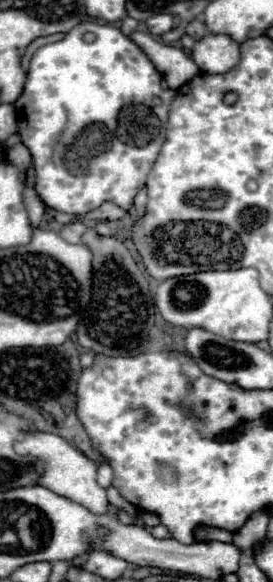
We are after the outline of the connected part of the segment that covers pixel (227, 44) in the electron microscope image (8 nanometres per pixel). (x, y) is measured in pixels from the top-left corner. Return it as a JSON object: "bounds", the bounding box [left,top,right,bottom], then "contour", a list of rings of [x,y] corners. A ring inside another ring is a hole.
{"bounds":[191,34,241,74],"contour":[[[207,34],[199,42],[195,42],[191,58],[201,72],[225,74],[239,64],[241,54],[239,54],[239,44],[229,36]]]}

